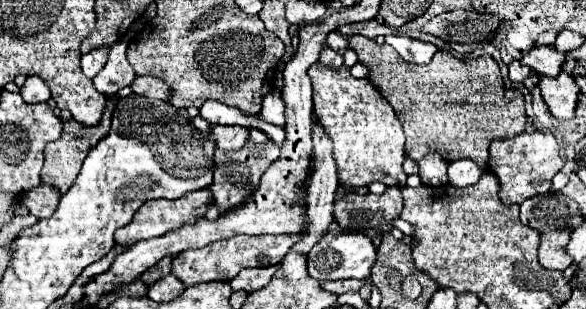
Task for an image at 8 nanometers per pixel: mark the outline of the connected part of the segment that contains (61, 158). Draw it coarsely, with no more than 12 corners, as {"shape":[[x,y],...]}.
{"shape":[[117,96],[107,98],[99,124],[63,122],[61,138],[45,146],[43,184],[61,194],[83,160],[109,132]]}

